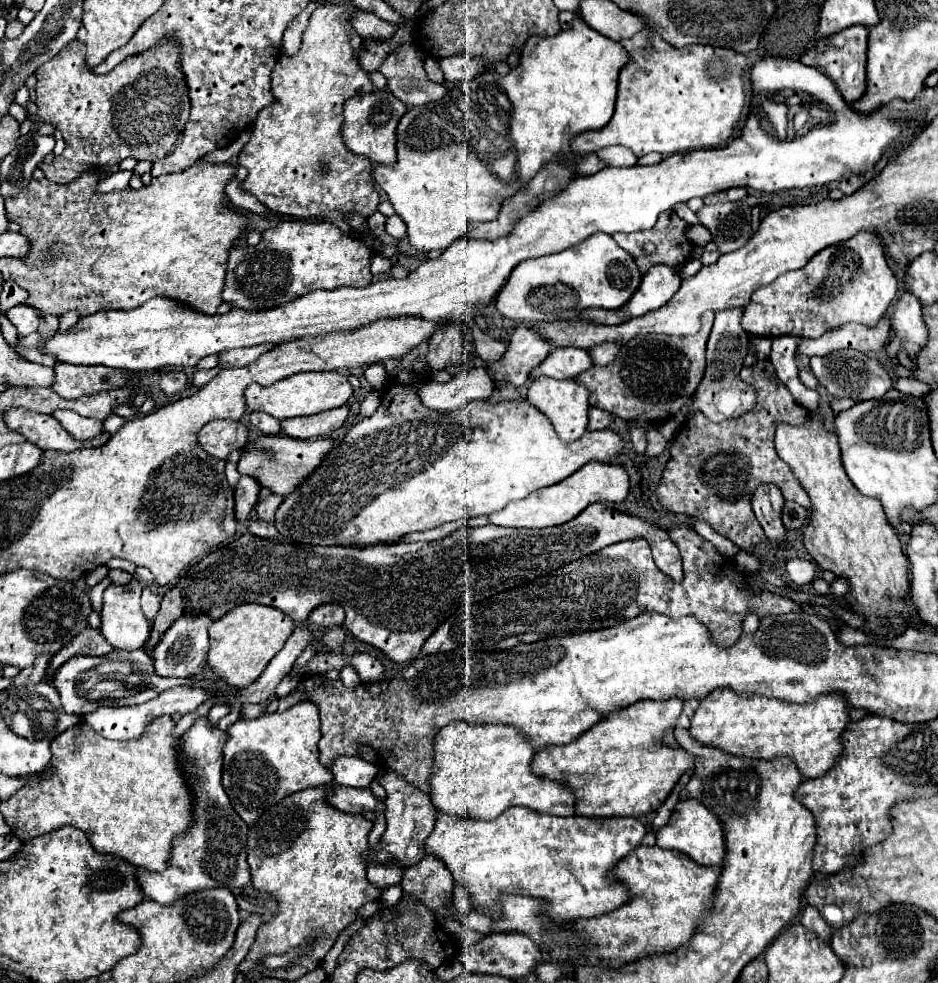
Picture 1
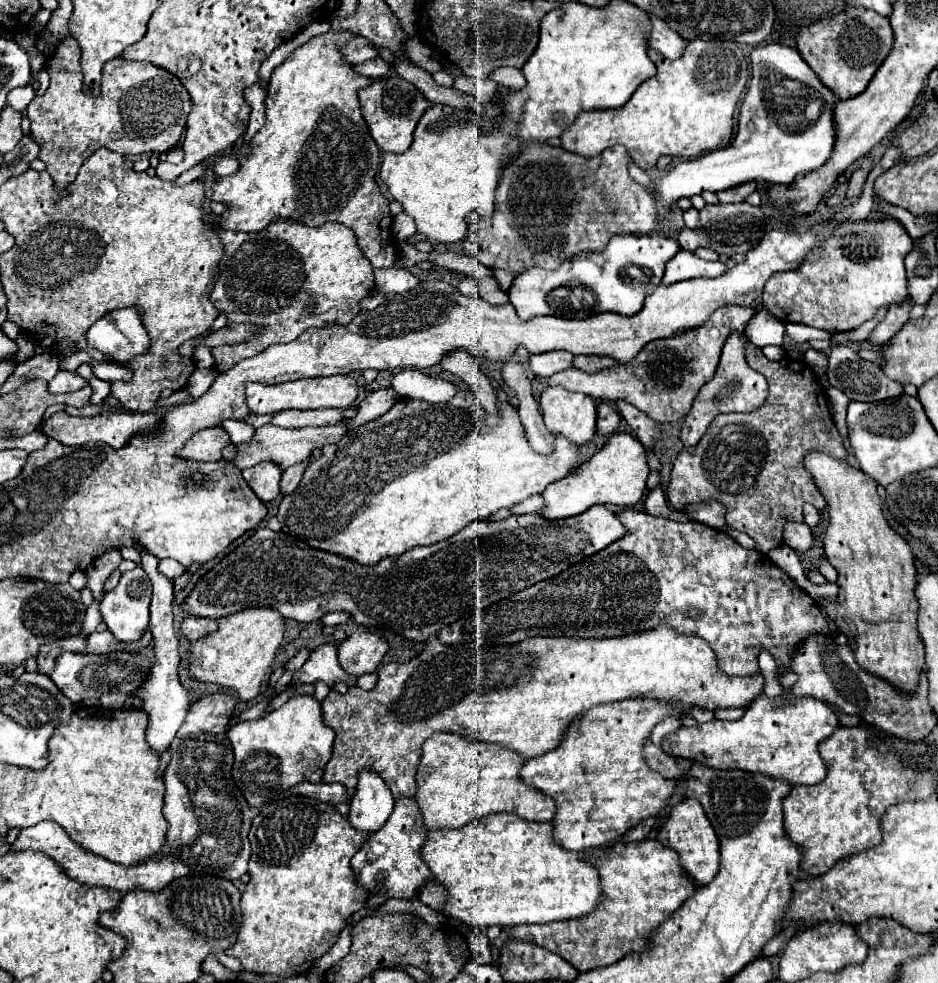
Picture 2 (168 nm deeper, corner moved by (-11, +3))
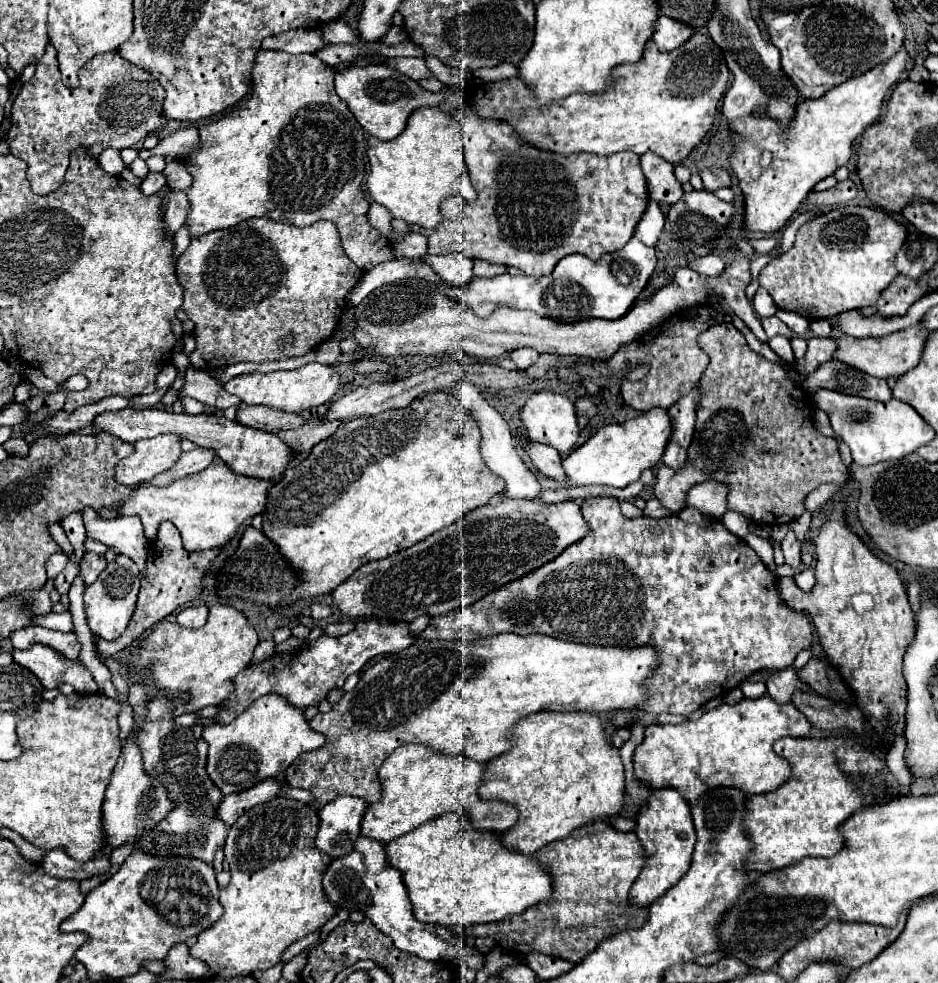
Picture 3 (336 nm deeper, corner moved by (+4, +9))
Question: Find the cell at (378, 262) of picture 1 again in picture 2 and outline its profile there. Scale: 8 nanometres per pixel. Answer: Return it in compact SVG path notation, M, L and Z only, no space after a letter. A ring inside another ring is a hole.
M327 32L315 36L307 44L295 48L291 56L273 70L269 96L265 100L265 126L249 140L251 152L247 156L241 156L241 150L235 148L239 170L233 176L215 178L211 200L227 206L227 212L219 218L219 226L225 230L259 232L273 218L289 218L307 226L321 226L325 222L345 224L355 232L357 244L371 266L391 268L397 262L397 246L391 234L393 218L387 218L389 200L381 194L379 184L375 182L375 172L379 170L379 148L369 134L357 100L357 90L365 88L369 78L359 76L353 66L339 56L339 44L349 38L351 32Z

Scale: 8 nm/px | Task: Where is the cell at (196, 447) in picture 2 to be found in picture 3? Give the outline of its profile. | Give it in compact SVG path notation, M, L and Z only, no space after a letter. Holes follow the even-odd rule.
M164 434L136 442L134 454L116 466L116 480L120 484L134 486L152 480L164 470L170 470L176 464L176 458L182 454L180 444L182 438L176 438L176 434Z

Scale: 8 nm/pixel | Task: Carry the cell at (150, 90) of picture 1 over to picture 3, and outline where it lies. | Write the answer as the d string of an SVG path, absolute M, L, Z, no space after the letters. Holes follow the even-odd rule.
M46 46L46 52L36 62L36 74L26 82L14 100L12 128L8 146L12 154L28 164L28 182L40 196L58 190L64 182L68 156L78 146L86 146L94 158L104 148L130 148L162 126L164 88L146 70L126 62L118 52L104 52L80 72L80 86L68 90L62 84L56 48Z

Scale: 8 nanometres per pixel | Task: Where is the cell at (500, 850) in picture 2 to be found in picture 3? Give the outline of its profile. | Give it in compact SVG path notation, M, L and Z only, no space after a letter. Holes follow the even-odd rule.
M444 814L434 818L416 830L386 844L386 854L390 866L402 872L404 884L408 886L408 896L414 906L414 914L420 922L430 924L450 924L450 926L470 926L484 922L498 922L512 914L522 914L526 908L536 906L552 896L552 874L550 870L530 854L520 854L504 846L502 832L496 830L476 830L468 814Z

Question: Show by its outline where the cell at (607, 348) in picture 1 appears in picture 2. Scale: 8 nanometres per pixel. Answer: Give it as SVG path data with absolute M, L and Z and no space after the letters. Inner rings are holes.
M575 356L573 364L575 364L573 368L579 368L587 374L593 374L593 372L599 372L607 366L613 366L615 362L611 358L601 358L601 356Z

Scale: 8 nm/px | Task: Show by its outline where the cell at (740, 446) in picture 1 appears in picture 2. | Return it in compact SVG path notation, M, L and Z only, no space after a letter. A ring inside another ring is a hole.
M749 340L745 354L747 354L747 364L753 370L761 372L769 382L769 396L765 404L745 416L737 412L717 416L695 448L683 448L671 470L667 500L677 510L683 510L687 504L697 504L697 502L709 502L709 500L723 502L727 506L725 518L729 528L749 534L753 540L757 540L759 552L769 552L771 548L783 544L783 526L787 520L803 522L803 504L809 502L819 510L827 506L827 500L817 488L811 472L807 472L807 468L803 466L805 454L815 450L833 456L837 460L847 460L847 448L843 446L843 438L839 436L835 422L831 418L827 396L823 400L823 386L819 384L817 376L809 366L791 358L783 358L781 362L771 362L763 356L761 348L753 346Z

